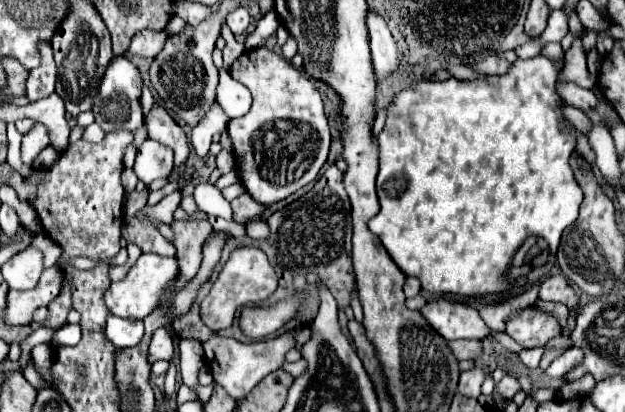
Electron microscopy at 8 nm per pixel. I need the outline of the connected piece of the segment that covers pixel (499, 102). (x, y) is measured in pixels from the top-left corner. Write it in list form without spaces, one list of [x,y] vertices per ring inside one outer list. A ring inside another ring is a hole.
[[[537,55],[533,59],[521,61],[517,59],[505,75],[493,75],[493,77],[483,77],[483,79],[447,79],[443,83],[435,81],[417,81],[401,89],[399,93],[393,95],[389,107],[387,107],[387,121],[385,127],[379,135],[379,175],[377,175],[377,195],[381,203],[381,211],[369,221],[369,229],[381,239],[393,261],[399,265],[399,269],[405,275],[413,275],[421,281],[421,287],[429,293],[455,293],[461,297],[473,297],[473,295],[485,295],[485,293],[499,293],[499,291],[509,291],[515,285],[533,285],[539,283],[547,277],[549,269],[555,263],[555,253],[561,241],[561,233],[565,227],[573,225],[577,219],[579,205],[583,201],[583,191],[573,175],[573,169],[569,165],[569,157],[575,149],[575,133],[571,129],[561,129],[561,123],[565,123],[563,115],[563,101],[557,101],[557,91],[555,91],[555,79],[557,79],[557,65],[549,61],[543,55]],[[529,235],[537,235],[547,241],[549,249],[549,259],[541,267],[529,269],[527,275],[521,275],[517,279],[509,277],[513,257],[519,251],[519,247],[525,243]]]

